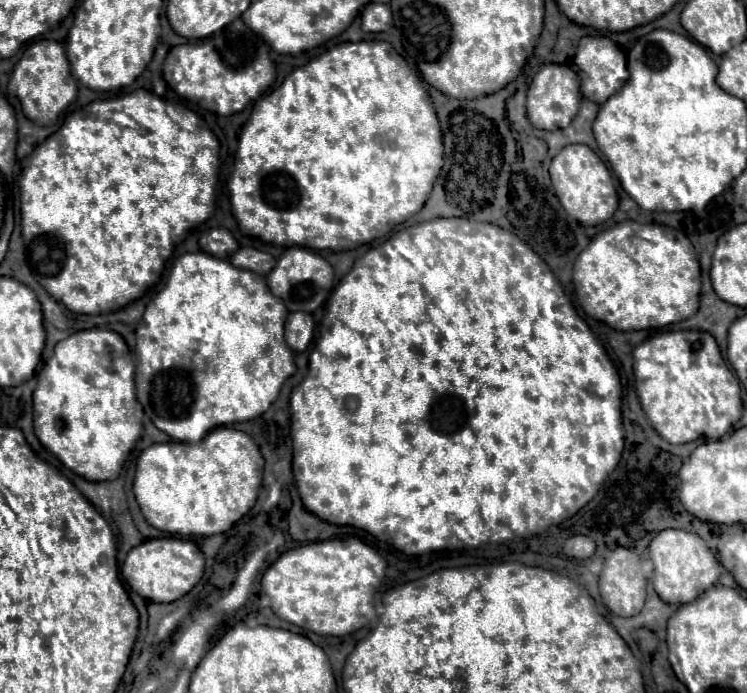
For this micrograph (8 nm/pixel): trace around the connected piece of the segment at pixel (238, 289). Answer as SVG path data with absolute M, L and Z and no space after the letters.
M205 252L181 254L169 272L165 288L147 304L136 332L135 388L145 414L173 440L195 442L195 426L197 440L201 440L217 426L253 420L267 412L283 382L295 374L293 350L283 338L285 318L285 302L269 294L263 276L235 268L231 262Z

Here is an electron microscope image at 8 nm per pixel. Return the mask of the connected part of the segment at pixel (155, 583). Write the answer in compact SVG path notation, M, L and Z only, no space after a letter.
M155 538L135 546L121 568L127 584L149 602L175 602L185 596L203 576L205 556L195 542L183 538Z

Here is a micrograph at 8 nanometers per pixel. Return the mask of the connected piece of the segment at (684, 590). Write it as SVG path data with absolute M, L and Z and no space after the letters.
M669 528L657 534L657 538L653 538L653 542L649 544L649 556L655 564L653 588L659 598L669 604L687 604L695 600L701 592L711 588L721 574L721 566L715 554L697 534L687 530Z

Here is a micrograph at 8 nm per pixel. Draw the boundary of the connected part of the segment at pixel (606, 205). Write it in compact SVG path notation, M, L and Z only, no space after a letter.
M571 144L565 146L549 166L553 190L565 208L565 212L581 222L583 226L597 226L609 220L617 210L617 192L611 180L611 174L603 160L585 144Z

